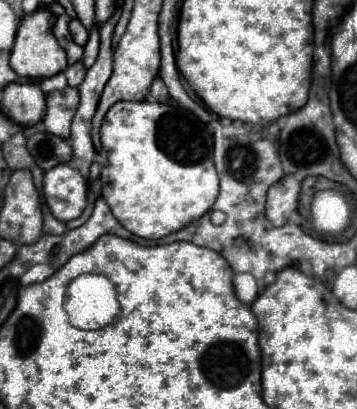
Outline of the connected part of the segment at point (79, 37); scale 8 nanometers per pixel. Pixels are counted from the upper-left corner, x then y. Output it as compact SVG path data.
M72 20L72 22L70 22L70 34L72 34L72 40L74 40L78 46L84 46L86 40L88 40L88 30L80 24L80 20Z

